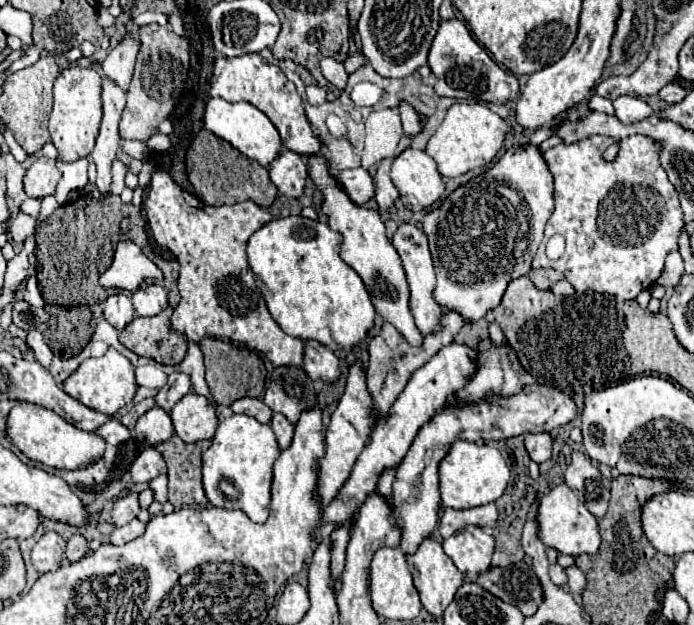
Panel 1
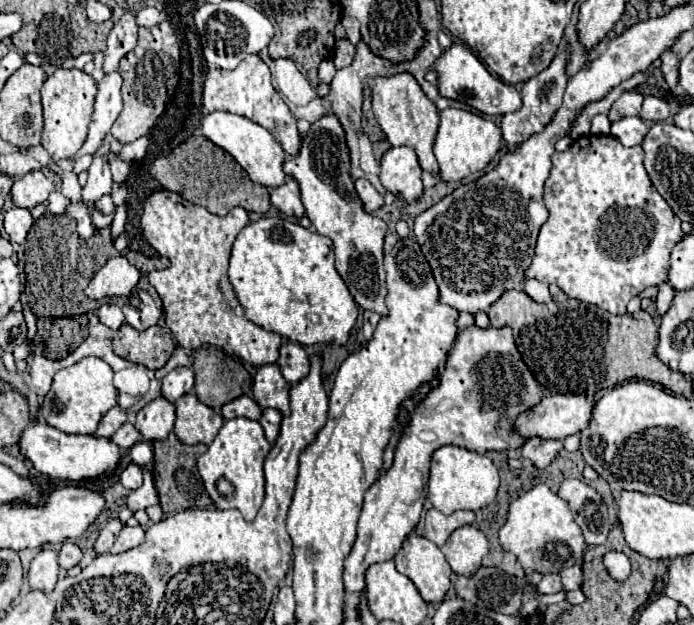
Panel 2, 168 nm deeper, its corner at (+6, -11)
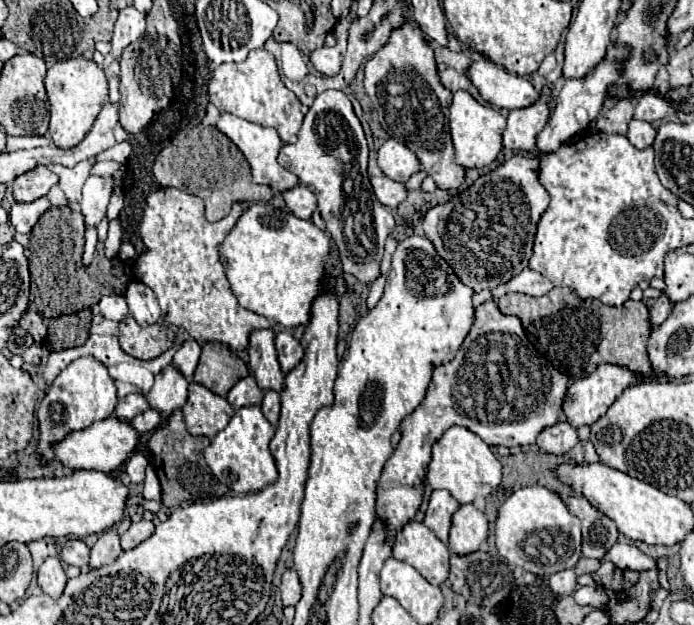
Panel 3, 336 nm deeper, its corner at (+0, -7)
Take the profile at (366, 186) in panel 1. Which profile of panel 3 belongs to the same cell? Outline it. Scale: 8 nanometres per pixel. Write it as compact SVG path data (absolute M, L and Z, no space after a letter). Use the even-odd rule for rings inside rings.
M387 176L371 178L371 184L373 184L373 190L375 190L377 200L379 200L383 206L389 206L389 208L395 208L395 206L397 206L399 202L403 202L405 196L407 196L405 184L395 182L395 180L387 178Z

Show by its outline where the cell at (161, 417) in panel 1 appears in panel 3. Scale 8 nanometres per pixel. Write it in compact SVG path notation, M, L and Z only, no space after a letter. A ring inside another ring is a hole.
M173 364L165 366L155 376L155 384L147 394L151 408L159 410L163 418L169 418L173 410L179 410L185 404L187 386L189 386L187 378Z

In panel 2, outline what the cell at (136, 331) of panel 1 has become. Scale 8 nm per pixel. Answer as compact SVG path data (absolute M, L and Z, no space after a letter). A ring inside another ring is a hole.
M123 324L113 338L113 352L129 362L147 366L149 370L159 370L175 352L175 342L167 328L151 326L139 332L129 324Z

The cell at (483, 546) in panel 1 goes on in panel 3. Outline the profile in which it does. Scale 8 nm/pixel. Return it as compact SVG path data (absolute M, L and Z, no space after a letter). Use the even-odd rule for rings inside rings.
M461 504L451 520L449 550L455 554L469 554L479 550L487 540L487 518L473 504Z

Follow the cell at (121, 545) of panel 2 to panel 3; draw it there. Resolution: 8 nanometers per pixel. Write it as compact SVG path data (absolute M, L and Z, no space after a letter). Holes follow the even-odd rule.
M141 520L137 524L131 524L131 528L121 536L121 548L131 550L143 540L147 540L155 532L155 524L151 520Z

